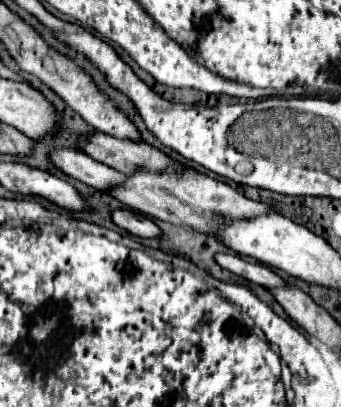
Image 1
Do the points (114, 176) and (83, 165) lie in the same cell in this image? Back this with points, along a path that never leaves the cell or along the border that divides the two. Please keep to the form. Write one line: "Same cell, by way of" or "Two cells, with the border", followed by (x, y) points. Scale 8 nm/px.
Same cell, by way of (99, 175)

